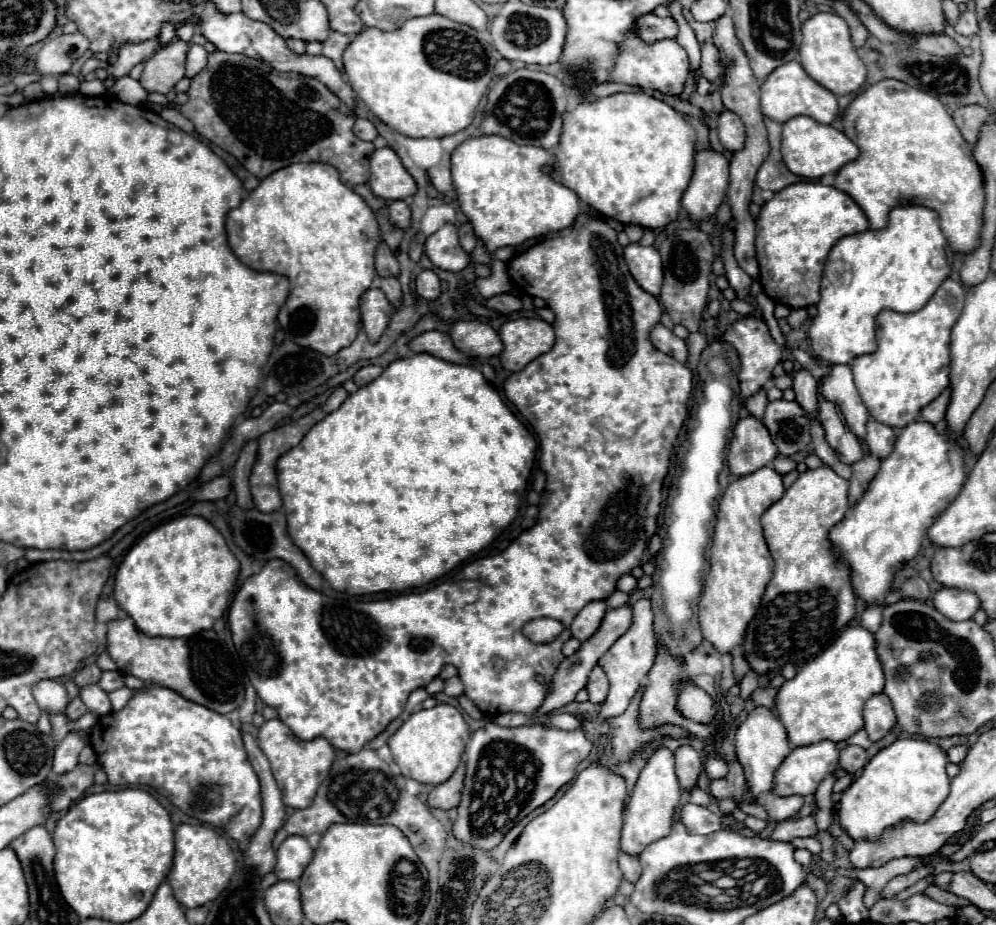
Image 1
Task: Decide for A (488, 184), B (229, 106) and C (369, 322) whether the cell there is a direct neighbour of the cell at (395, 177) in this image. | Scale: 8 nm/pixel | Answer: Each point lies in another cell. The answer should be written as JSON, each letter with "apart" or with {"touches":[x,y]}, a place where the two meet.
{"A":"apart","B":{"touches":[368,165]},"C":"apart"}

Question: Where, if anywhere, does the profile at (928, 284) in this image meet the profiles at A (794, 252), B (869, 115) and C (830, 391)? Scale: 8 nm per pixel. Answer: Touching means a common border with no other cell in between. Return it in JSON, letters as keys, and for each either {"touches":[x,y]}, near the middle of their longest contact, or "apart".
{"A":{"touches":[826,258]},"B":{"touches":[925,206]},"C":{"touches":[841,363]}}

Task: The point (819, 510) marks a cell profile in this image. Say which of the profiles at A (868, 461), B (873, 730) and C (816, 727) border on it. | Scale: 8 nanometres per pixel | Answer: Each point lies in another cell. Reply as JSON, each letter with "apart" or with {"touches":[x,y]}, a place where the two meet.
{"A":{"touches":[848,494]},"B":"apart","C":{"touches":[826,648]}}

